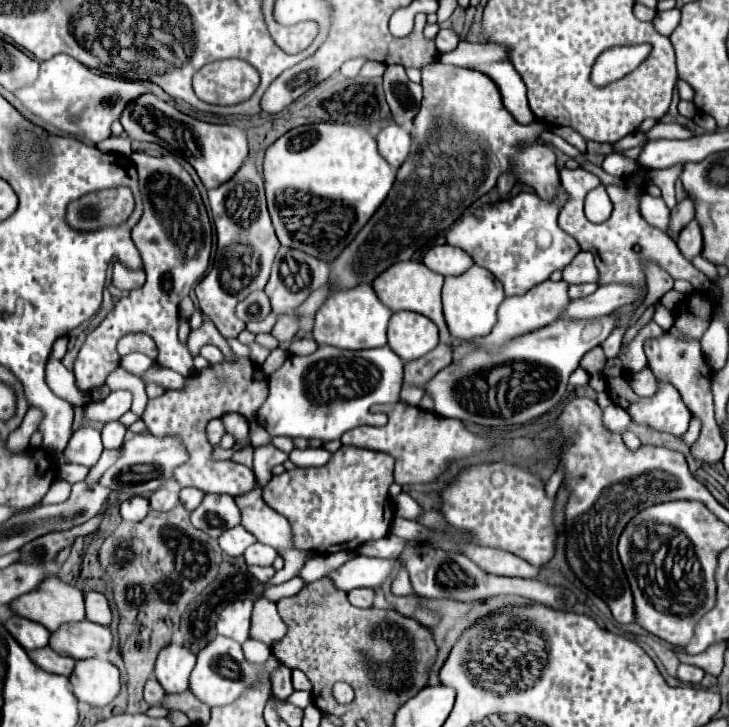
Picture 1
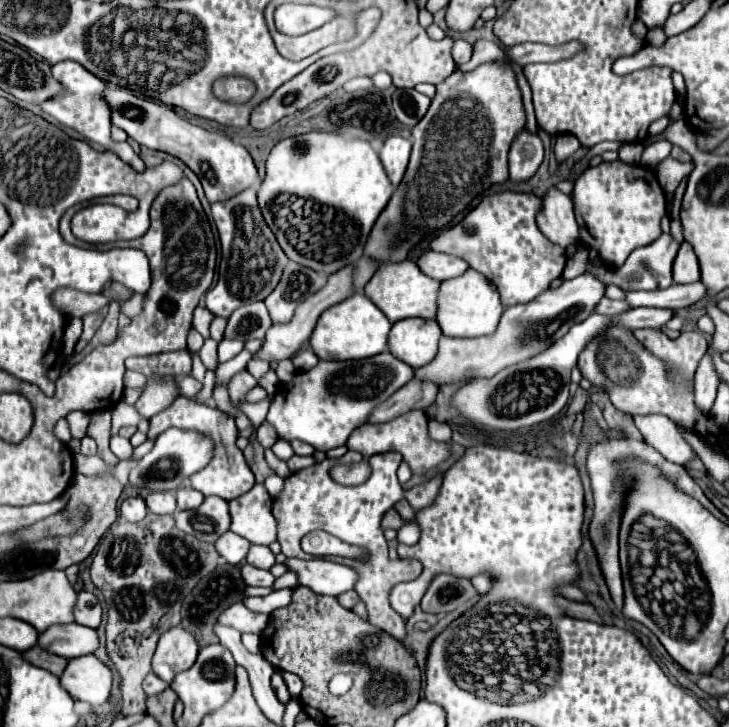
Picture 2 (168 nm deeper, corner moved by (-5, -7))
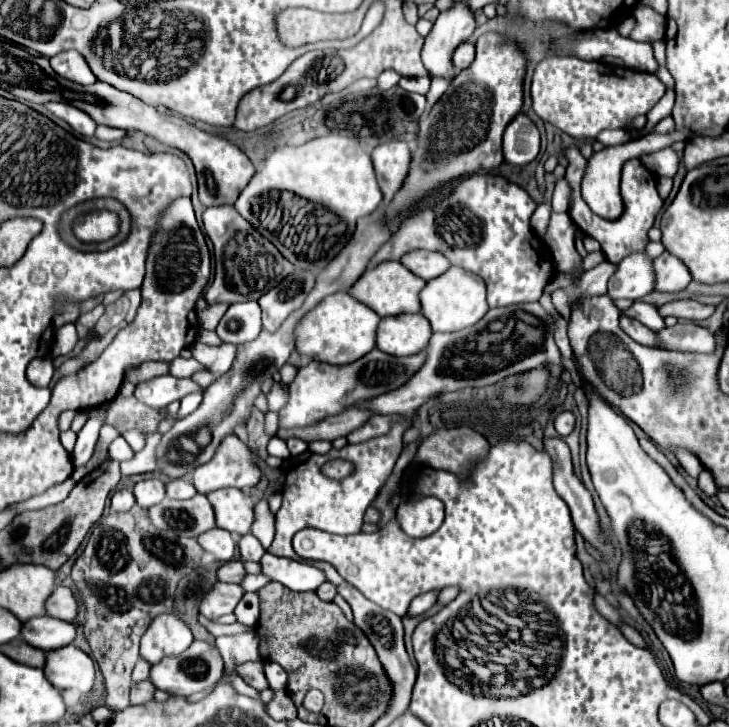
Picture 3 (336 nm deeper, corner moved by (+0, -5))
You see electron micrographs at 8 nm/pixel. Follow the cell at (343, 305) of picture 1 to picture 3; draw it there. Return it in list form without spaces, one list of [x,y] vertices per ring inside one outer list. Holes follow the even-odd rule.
[[[337,292],[323,298],[299,324],[297,324],[297,350],[303,356],[321,360],[327,364],[349,364],[365,356],[375,348],[377,326],[381,316],[377,316],[369,306],[361,304],[347,292]]]

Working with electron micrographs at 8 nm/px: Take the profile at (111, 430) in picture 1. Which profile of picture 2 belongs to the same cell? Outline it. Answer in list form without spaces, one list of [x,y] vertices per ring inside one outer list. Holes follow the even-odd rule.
[[[114,436],[114,438],[110,440],[110,450],[112,450],[120,460],[132,458],[132,452],[134,452],[130,440],[126,440],[126,438],[122,438],[122,436]]]

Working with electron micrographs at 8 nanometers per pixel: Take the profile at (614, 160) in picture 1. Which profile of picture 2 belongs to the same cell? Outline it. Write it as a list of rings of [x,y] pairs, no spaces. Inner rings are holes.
[[[642,142],[622,144],[620,150],[618,150],[618,156],[620,156],[620,160],[626,162],[626,164],[638,164],[638,162],[640,162],[640,156],[642,156],[642,150],[644,150],[644,144],[642,144]]]

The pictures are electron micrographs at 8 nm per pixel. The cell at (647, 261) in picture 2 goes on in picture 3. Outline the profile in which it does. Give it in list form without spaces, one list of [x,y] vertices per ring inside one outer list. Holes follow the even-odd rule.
[[[645,252],[629,254],[617,264],[617,272],[609,278],[611,298],[631,298],[639,300],[655,290],[655,270],[653,258]]]

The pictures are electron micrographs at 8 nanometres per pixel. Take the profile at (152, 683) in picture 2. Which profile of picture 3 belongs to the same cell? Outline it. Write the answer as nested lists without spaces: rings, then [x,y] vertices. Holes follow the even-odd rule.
[[[141,658],[141,660],[135,664],[135,670],[133,670],[133,682],[149,680],[149,670],[151,670],[151,666]]]

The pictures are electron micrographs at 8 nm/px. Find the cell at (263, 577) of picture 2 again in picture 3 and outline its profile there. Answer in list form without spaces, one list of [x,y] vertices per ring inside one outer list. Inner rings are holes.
[[[231,560],[231,562],[225,562],[225,564],[219,568],[217,576],[219,576],[221,582],[235,582],[235,584],[241,584],[243,578],[247,576],[247,570],[245,570],[245,566],[243,566],[241,560],[237,560],[237,562]]]

